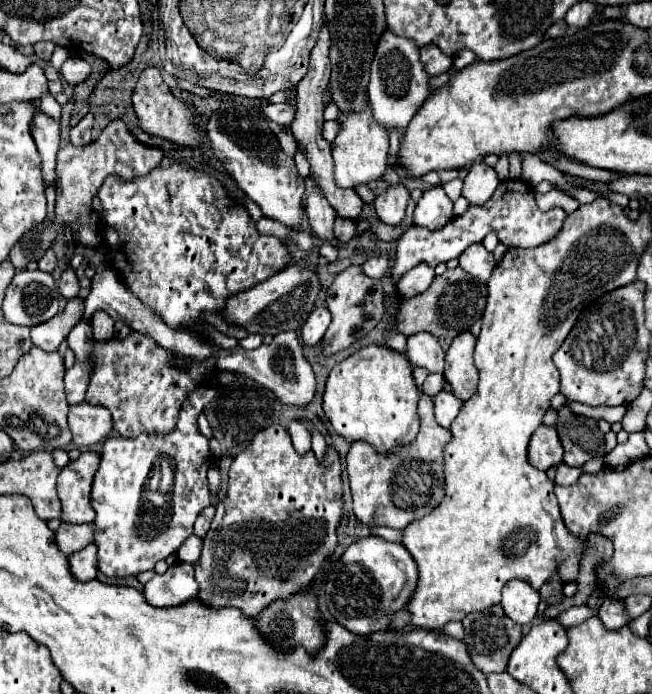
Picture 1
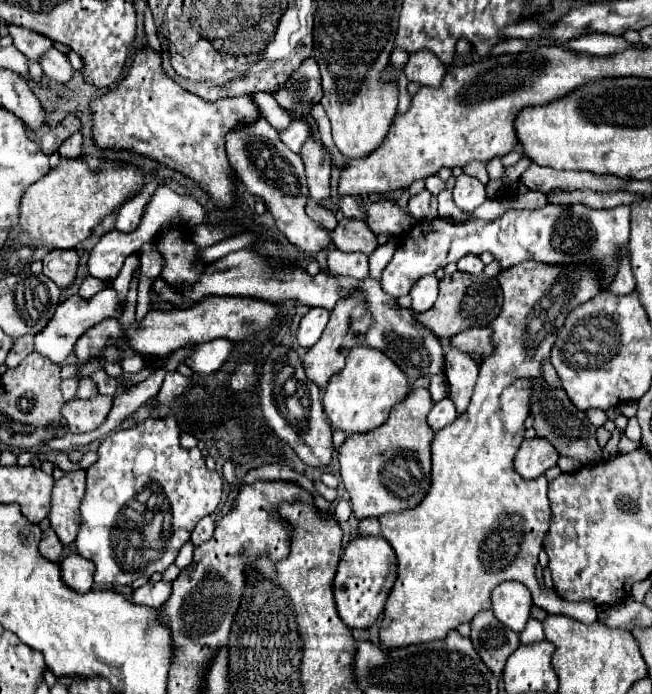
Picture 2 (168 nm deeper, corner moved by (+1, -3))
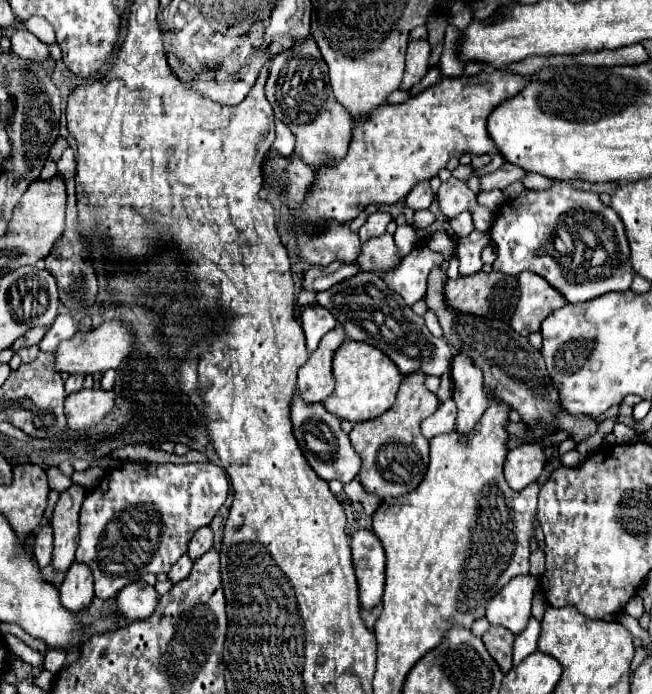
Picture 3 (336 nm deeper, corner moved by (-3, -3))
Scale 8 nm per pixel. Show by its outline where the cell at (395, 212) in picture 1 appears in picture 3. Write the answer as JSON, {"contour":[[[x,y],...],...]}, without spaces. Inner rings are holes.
{"contour":[[[377,210],[377,212],[373,212],[369,218],[367,218],[367,222],[359,228],[359,238],[365,242],[367,238],[373,238],[373,236],[383,236],[385,234],[385,228],[387,228],[387,224],[393,220],[393,216],[389,214],[389,212],[381,212],[381,210]]]}

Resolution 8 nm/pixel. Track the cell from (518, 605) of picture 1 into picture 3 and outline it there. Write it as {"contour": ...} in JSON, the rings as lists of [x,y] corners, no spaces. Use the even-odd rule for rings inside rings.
{"contour":[[[517,576],[487,604],[485,618],[491,624],[505,626],[513,634],[523,632],[531,618],[531,600],[535,588],[537,580],[533,576]]]}

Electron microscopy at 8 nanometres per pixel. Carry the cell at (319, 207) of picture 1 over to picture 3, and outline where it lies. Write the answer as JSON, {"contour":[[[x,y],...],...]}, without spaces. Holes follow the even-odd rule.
{"contour":[[[307,38],[303,44],[295,44],[291,52],[283,52],[273,58],[265,92],[275,116],[295,134],[295,154],[303,158],[307,166],[319,172],[325,166],[335,166],[337,160],[347,154],[353,120],[331,92],[327,64],[313,38]]]}

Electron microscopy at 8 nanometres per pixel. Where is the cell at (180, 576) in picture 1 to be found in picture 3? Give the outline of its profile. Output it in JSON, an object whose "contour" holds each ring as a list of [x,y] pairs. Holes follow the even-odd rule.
{"contour":[[[133,582],[123,588],[117,596],[117,612],[127,616],[129,622],[145,620],[151,616],[159,604],[159,594],[153,586],[145,582]]]}

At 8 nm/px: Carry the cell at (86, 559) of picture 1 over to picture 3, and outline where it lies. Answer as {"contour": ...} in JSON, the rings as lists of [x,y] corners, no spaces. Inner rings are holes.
{"contour":[[[73,562],[65,574],[65,580],[63,580],[59,592],[61,592],[61,604],[67,610],[79,612],[79,610],[87,608],[93,598],[91,570],[85,564]]]}

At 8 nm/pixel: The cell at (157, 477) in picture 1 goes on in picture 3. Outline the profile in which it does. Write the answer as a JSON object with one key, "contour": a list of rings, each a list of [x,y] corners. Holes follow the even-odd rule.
{"contour":[[[125,460],[119,468],[113,468],[109,470],[99,486],[95,490],[89,490],[85,500],[83,500],[83,506],[81,506],[81,524],[79,524],[79,546],[77,546],[77,554],[75,554],[75,560],[77,562],[85,562],[93,576],[95,576],[95,596],[105,600],[105,598],[111,598],[115,596],[117,592],[121,592],[127,584],[131,582],[137,582],[143,574],[151,572],[151,574],[159,574],[159,572],[169,572],[173,568],[173,564],[187,552],[187,544],[191,540],[191,536],[201,528],[201,526],[207,526],[215,514],[219,512],[219,508],[225,504],[227,500],[227,494],[229,494],[229,480],[227,480],[227,474],[223,472],[221,466],[215,466],[211,462],[205,462],[205,464],[143,464],[143,462],[137,462],[137,460]]]}

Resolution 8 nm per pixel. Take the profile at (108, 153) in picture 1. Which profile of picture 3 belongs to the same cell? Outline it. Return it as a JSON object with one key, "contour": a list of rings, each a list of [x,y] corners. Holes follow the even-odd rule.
{"contour":[[[55,176],[51,180],[33,180],[23,194],[21,202],[13,210],[13,218],[9,222],[7,232],[7,252],[17,252],[27,258],[45,258],[55,240],[63,234],[65,228],[65,210],[67,210],[67,192],[65,192],[65,180],[61,176]]]}

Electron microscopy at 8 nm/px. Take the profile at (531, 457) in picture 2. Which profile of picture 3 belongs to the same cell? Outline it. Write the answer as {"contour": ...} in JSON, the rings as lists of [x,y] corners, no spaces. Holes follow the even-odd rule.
{"contour":[[[521,444],[507,454],[505,460],[505,480],[513,490],[523,490],[527,484],[535,482],[547,464],[547,456],[541,444]]]}

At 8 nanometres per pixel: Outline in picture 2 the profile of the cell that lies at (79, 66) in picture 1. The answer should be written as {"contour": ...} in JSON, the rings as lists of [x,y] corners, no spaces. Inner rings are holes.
{"contour":[[[49,48],[49,50],[41,56],[41,62],[39,62],[39,64],[41,64],[41,68],[43,68],[43,74],[45,74],[47,78],[59,82],[59,84],[67,82],[67,80],[71,78],[71,74],[73,74],[73,68],[71,68],[67,56],[61,54],[61,52],[55,50],[55,48]]]}

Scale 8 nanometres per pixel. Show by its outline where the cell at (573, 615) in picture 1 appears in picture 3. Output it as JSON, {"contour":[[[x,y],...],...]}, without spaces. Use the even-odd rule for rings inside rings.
{"contour":[[[531,618],[527,628],[515,636],[515,646],[513,646],[513,668],[527,658],[529,654],[533,654],[537,650],[537,640],[539,640],[539,632],[541,632],[541,622]]]}

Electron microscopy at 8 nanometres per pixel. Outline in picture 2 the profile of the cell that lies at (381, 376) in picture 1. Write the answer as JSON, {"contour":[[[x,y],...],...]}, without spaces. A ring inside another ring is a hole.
{"contour":[[[355,346],[347,356],[345,368],[337,372],[327,384],[323,394],[323,408],[335,428],[347,434],[367,432],[379,428],[387,420],[391,408],[399,404],[407,392],[407,376],[403,376],[403,372],[399,372],[399,368],[395,368],[395,364],[391,364],[383,352],[369,346]]]}

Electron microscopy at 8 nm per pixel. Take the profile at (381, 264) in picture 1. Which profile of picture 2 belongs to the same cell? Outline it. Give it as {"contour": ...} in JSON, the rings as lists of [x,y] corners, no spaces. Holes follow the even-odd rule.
{"contour":[[[331,250],[327,254],[327,274],[333,276],[353,276],[363,280],[369,274],[369,260],[363,254],[347,254],[341,250]]]}

